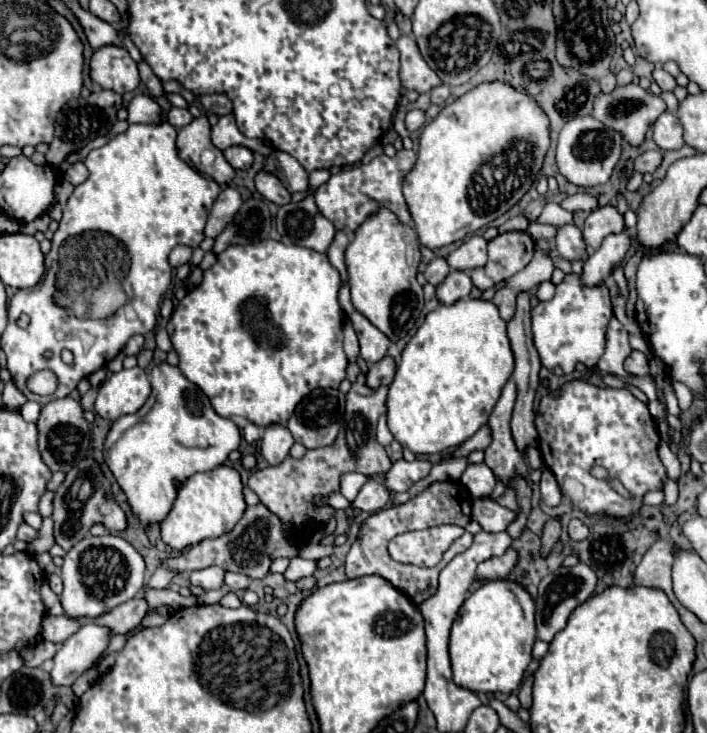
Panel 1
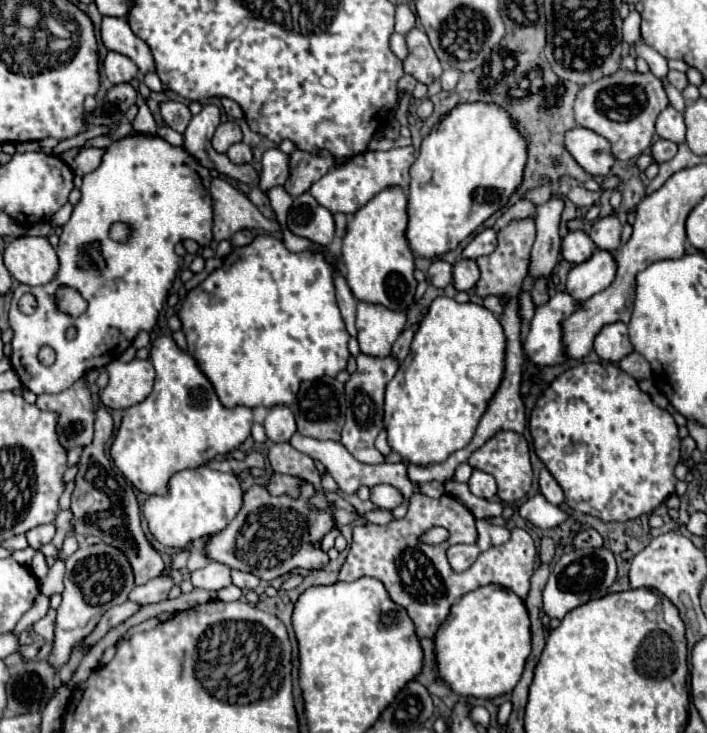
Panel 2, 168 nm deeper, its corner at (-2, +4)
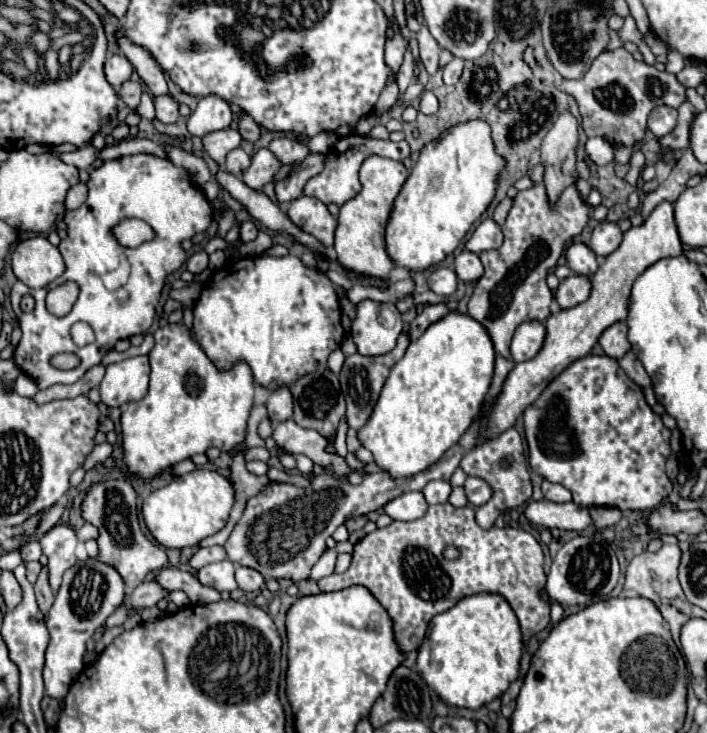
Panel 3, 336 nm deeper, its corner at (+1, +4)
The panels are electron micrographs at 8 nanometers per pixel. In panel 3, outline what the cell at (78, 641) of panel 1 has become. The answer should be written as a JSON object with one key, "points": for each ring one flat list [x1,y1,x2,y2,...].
{"points":[[144,582,140,584,138,588,134,588,132,592,128,592,124,596,124,602,122,606,128,608,128,610,144,610,144,608,150,608,150,606,156,606,158,600,166,598,168,594,154,582]]}

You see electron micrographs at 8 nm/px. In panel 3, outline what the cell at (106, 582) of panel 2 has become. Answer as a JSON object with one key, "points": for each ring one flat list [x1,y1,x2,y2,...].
{"points":[[98,556,78,560,64,574,64,582,54,598,46,622,50,632,50,644,46,648,46,664,44,664,44,684,48,696,64,698,68,694,70,684,84,668,82,656,86,650,86,642,106,622,106,618,122,604,122,598,124,598,122,576,116,572,114,566,104,564]]}

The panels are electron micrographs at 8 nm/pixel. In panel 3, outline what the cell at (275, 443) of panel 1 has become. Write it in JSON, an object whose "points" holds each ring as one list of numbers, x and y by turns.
{"points":[[284,386,284,388,270,392,266,408,268,408,268,416,272,422,290,420,292,418,292,394,290,394,290,390]]}

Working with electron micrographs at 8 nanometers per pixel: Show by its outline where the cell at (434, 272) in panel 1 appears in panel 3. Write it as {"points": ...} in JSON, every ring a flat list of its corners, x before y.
{"points":[[440,266,440,268,432,270,432,274,428,276,428,286,430,286,436,294,446,296,446,298,456,292,456,284,458,284,458,278,456,278,456,274,454,274,452,268]]}

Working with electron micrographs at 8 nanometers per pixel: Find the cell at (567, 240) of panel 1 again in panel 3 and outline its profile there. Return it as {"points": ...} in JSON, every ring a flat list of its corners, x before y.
{"points":[[574,242,568,246,566,262,568,262,570,270,574,270,576,274,584,274,584,276,592,276,598,268,596,254,582,242]]}

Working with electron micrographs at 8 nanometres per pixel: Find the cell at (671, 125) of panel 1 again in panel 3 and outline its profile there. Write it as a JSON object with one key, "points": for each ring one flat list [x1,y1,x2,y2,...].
{"points":[[668,106,656,108,648,118,648,128,658,138,670,134,676,128,676,124,678,124,678,112,674,108,668,108]]}

